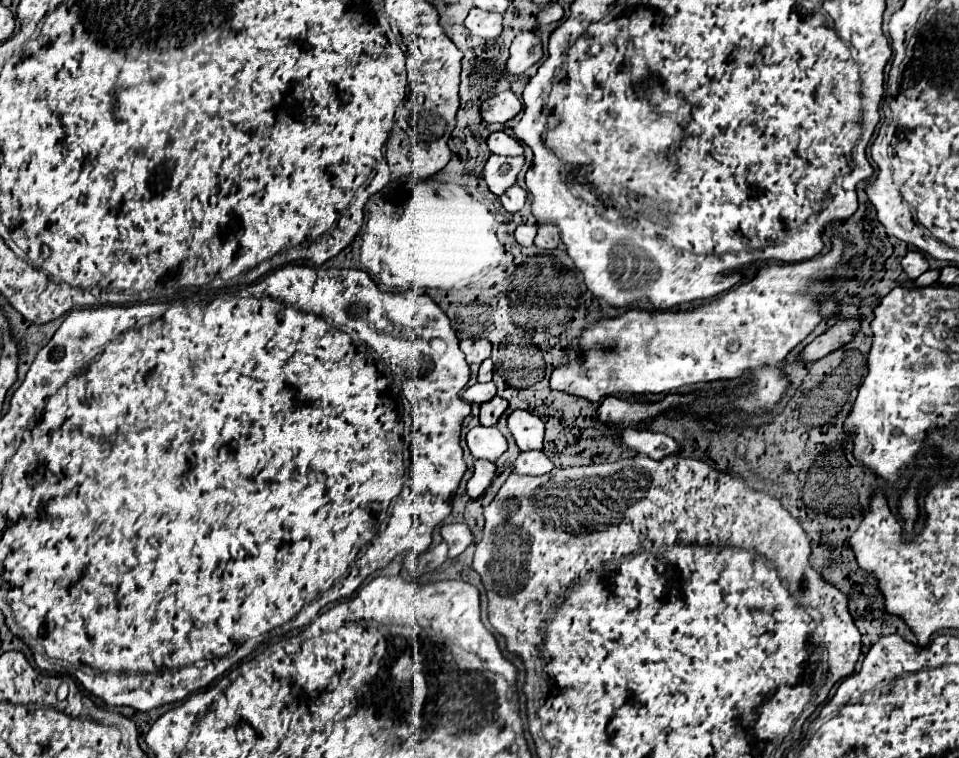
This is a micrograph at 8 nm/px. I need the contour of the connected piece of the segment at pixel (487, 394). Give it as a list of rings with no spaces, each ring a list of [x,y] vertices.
[[[492,381],[490,383],[474,383],[472,387],[462,389],[460,395],[470,403],[484,403],[496,395],[496,385]]]

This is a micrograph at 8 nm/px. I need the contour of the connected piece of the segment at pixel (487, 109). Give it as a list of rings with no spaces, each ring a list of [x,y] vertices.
[[[504,91],[494,97],[488,97],[480,107],[480,115],[488,123],[506,123],[508,119],[518,115],[520,109],[520,99],[512,91]]]

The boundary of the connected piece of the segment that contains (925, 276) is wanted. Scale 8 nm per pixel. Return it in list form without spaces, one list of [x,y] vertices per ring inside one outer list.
[[[928,269],[914,283],[916,283],[916,287],[928,287],[932,283],[938,283],[938,271],[936,269]]]

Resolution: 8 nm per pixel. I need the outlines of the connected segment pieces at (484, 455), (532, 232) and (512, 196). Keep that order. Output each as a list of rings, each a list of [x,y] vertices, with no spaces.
[[[484,425],[470,429],[466,433],[466,443],[476,459],[488,459],[488,461],[496,461],[508,449],[506,437],[496,427],[484,427]]]
[[[520,225],[516,229],[516,241],[522,245],[522,247],[530,247],[532,241],[536,237],[536,227],[530,227],[530,225]]]
[[[512,185],[512,187],[508,187],[508,191],[500,197],[500,201],[502,201],[502,205],[504,205],[506,211],[516,213],[516,211],[520,211],[520,209],[524,207],[524,203],[526,203],[526,191],[524,191],[520,185]]]

